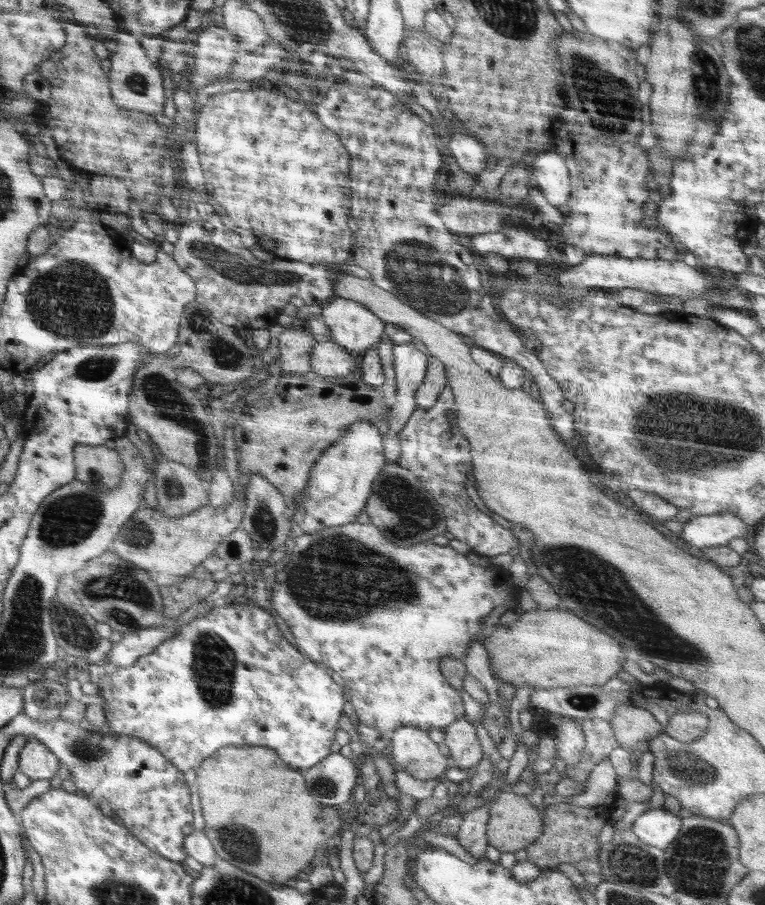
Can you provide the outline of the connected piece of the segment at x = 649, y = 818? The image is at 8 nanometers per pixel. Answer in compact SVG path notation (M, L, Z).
M665 808L647 809L634 821L632 833L640 841L664 850L677 839L681 821L681 816L674 815Z

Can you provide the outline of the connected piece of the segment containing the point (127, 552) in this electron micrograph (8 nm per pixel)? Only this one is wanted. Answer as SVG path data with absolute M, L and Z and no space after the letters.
M235 492L234 500L226 506L214 508L208 504L181 517L168 517L160 508L140 509L123 525L109 551L148 571L152 582L156 582L160 588L182 582L208 556L215 553L225 536L240 526L244 516L245 497L244 503L238 497Z

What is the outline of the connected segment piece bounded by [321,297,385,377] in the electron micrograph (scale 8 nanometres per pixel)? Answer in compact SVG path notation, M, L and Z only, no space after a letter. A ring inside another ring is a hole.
M334 297L325 303L321 315L330 329L331 340L343 346L346 352L352 355L355 366L357 366L357 370L354 370L354 372L360 373L361 377L363 370L360 359L365 356L367 348L378 344L382 340L385 332L385 322L380 320L373 312L370 312L364 305L344 297Z

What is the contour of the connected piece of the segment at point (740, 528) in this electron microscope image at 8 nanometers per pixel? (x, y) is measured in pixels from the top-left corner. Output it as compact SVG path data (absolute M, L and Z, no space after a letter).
M704 514L686 521L682 540L695 549L727 545L735 538L742 538L748 532L748 525L735 514Z

